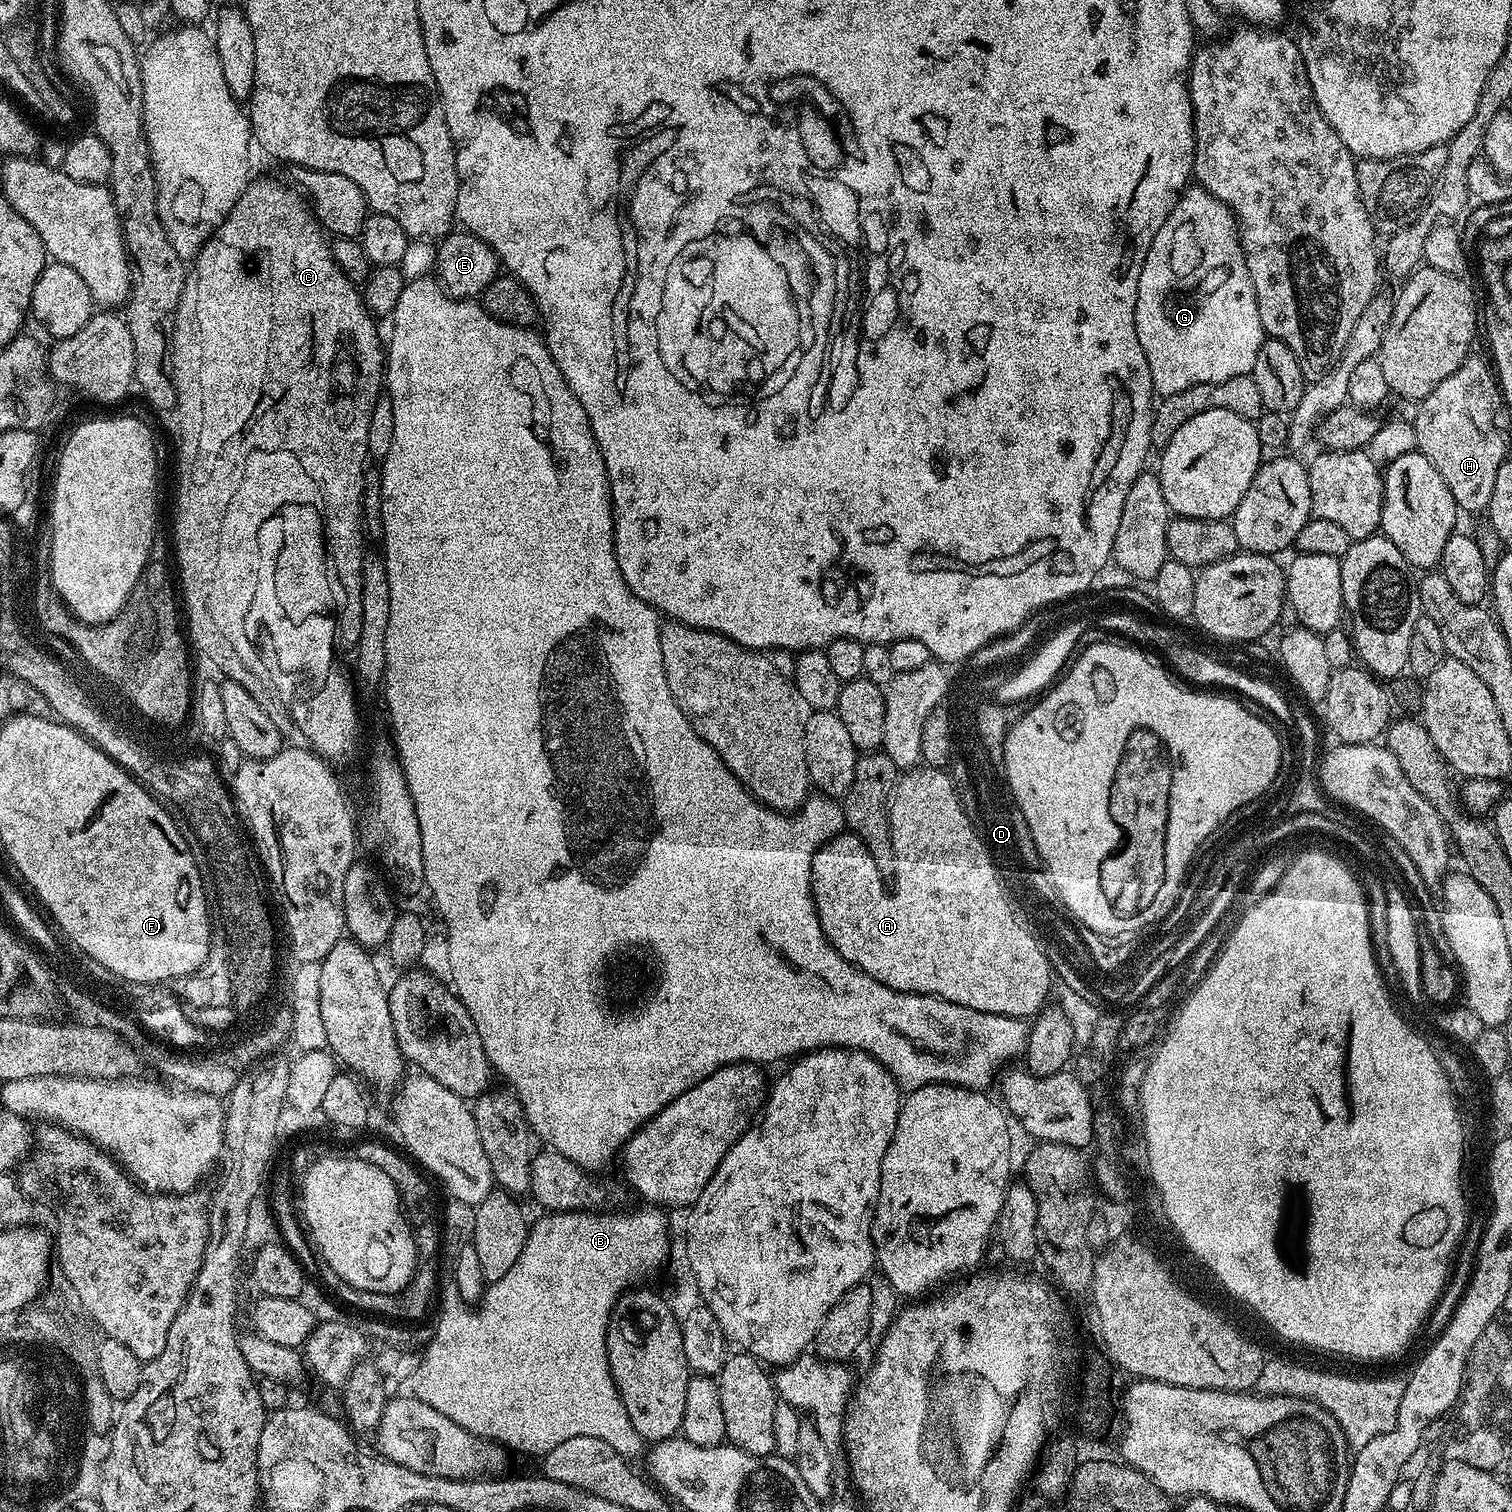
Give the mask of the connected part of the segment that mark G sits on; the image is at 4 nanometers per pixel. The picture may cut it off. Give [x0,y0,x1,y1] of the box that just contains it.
[1136,186,1266,397]

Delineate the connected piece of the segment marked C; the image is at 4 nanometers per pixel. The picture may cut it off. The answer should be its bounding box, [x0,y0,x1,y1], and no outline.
[171,179,386,616]

